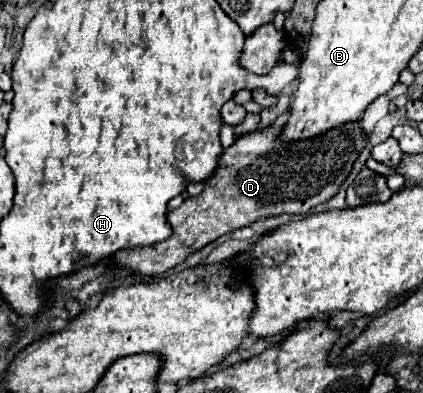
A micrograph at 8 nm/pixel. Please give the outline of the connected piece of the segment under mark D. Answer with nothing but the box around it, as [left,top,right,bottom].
[112,120,368,276]

